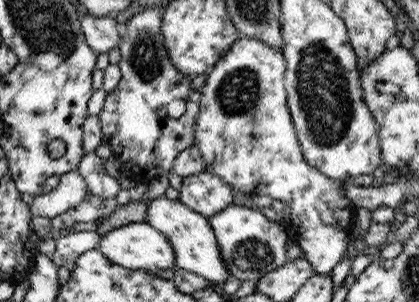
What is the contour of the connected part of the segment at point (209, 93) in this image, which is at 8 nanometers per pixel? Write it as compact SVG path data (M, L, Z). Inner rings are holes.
M239 37L206 73L207 80L198 91L200 102L195 118L194 146L203 161L203 170L219 176L233 190L243 191L250 196L262 194L284 202L289 208L289 214L285 217L289 236L302 248L304 259L312 265L314 273L330 275L334 265L340 262L346 252L351 221L357 210L342 189L352 182L328 178L304 161L286 108L284 72L285 62L280 51L258 40Z

